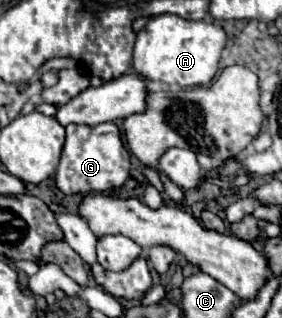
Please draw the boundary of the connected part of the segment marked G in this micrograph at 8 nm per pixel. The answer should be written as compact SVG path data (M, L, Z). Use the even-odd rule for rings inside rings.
M114 123L100 125L66 125L66 143L56 169L56 185L64 195L106 193L122 187L130 175L130 153L122 143L120 129Z

